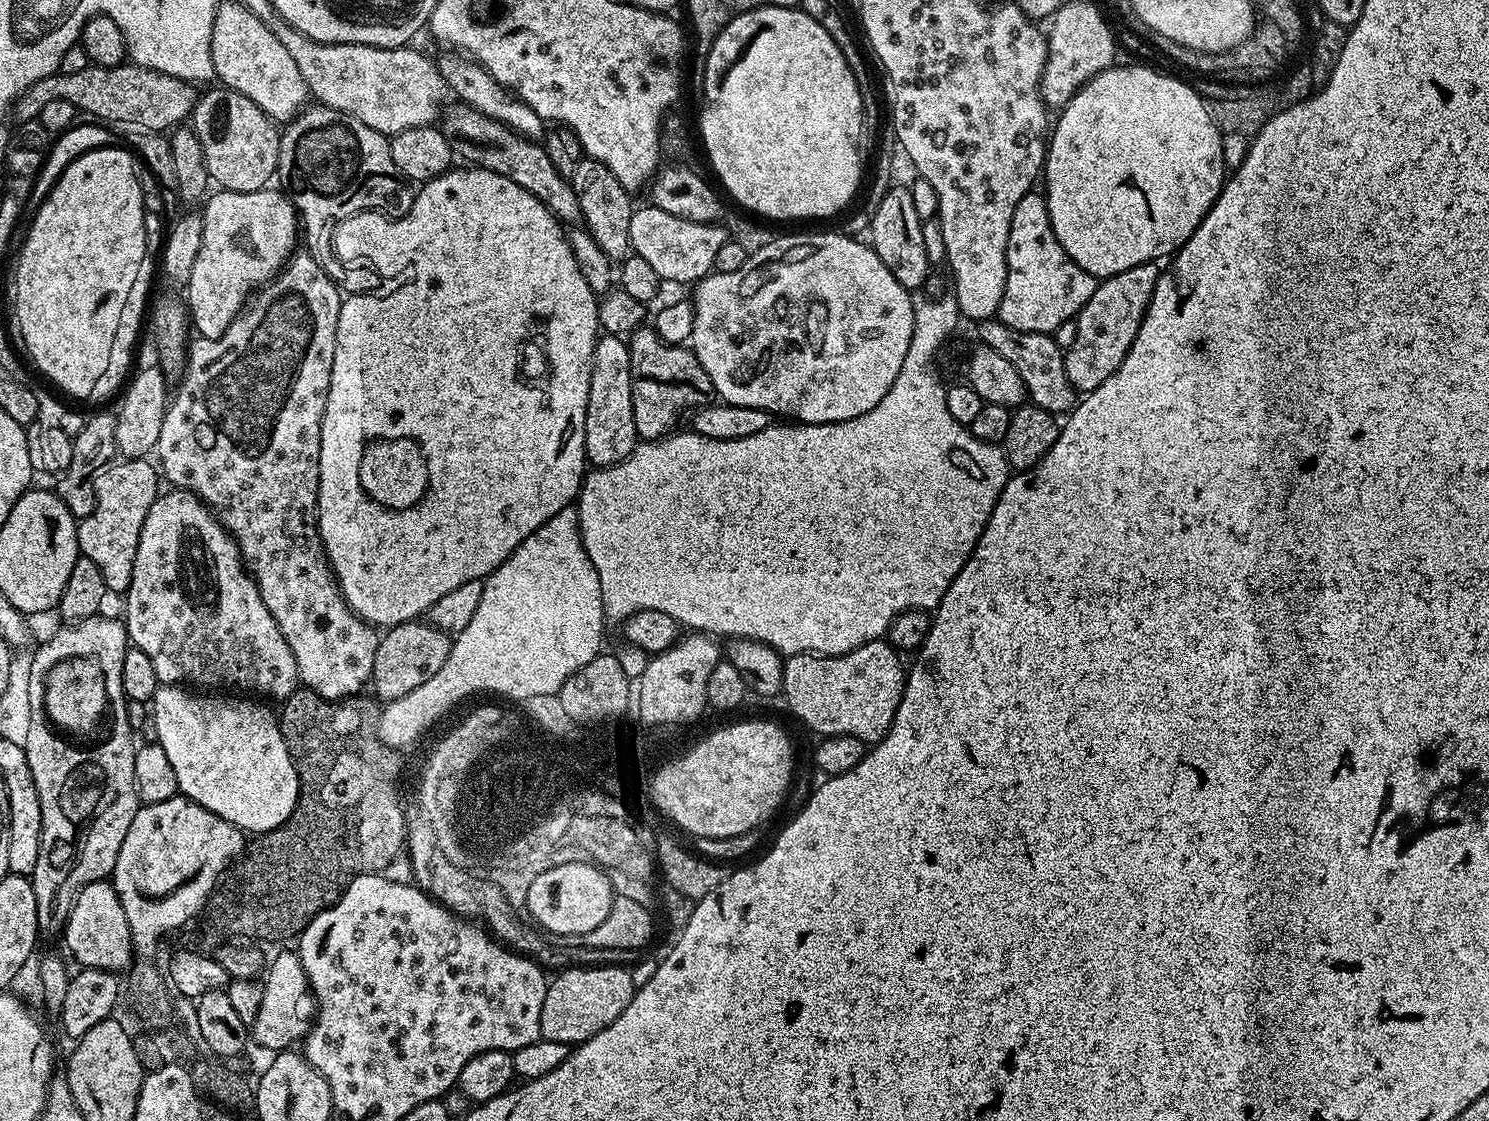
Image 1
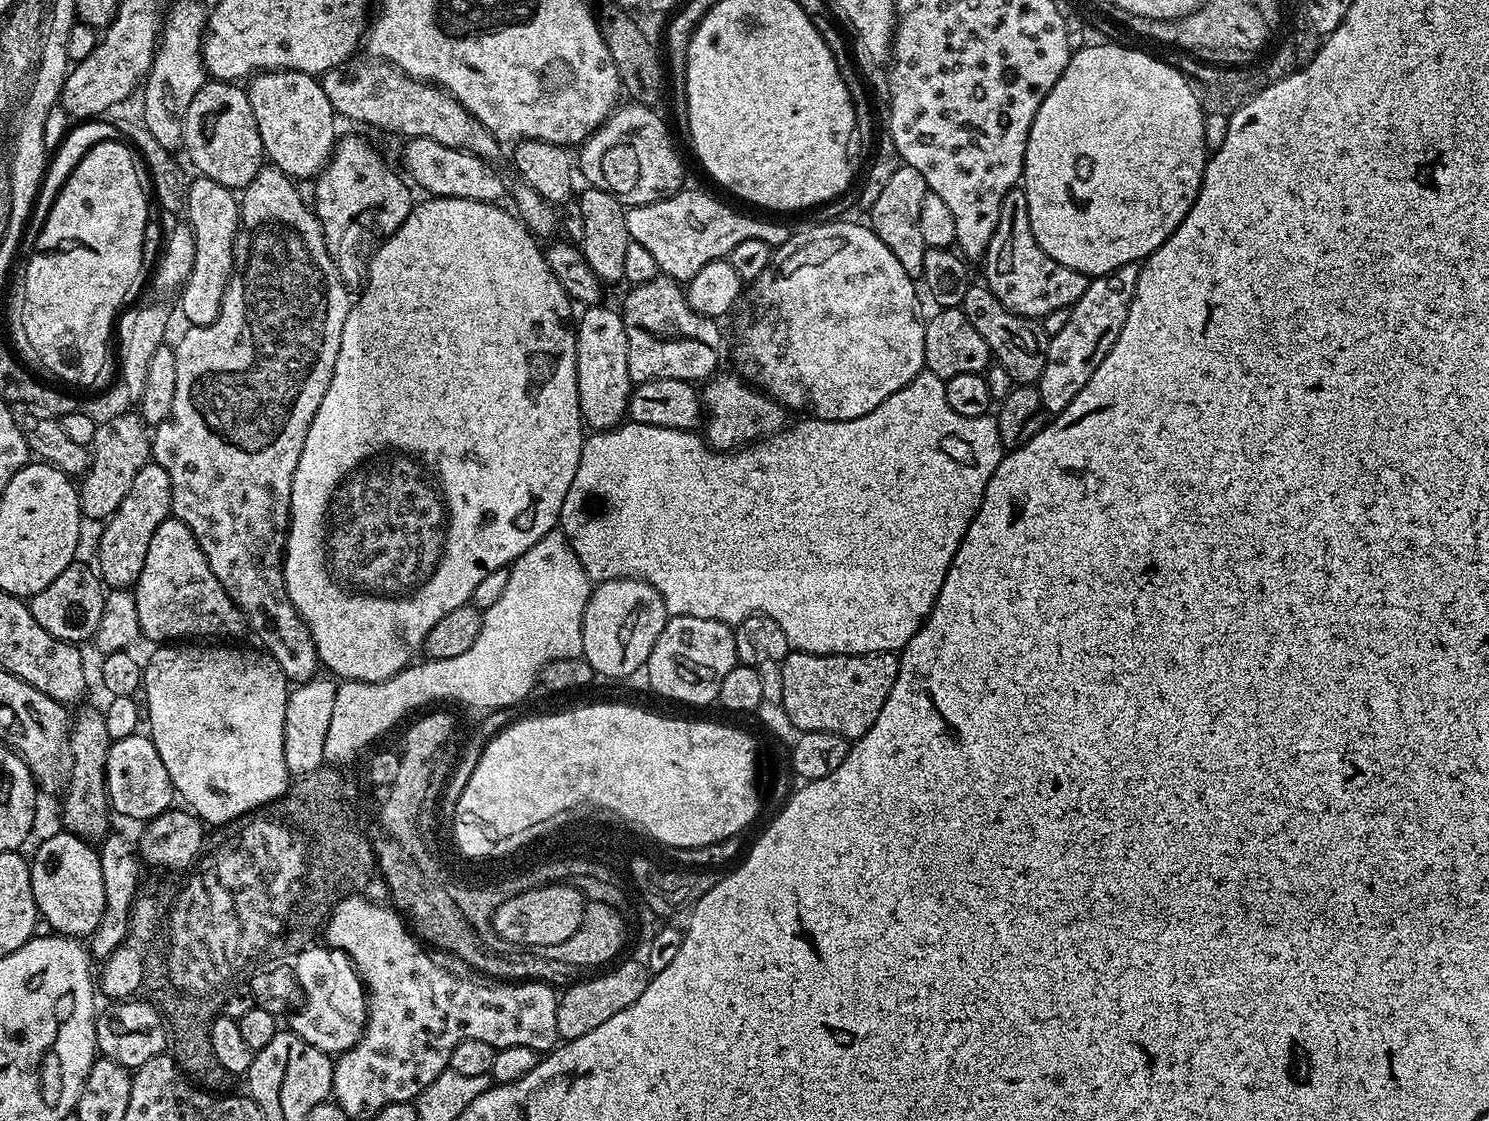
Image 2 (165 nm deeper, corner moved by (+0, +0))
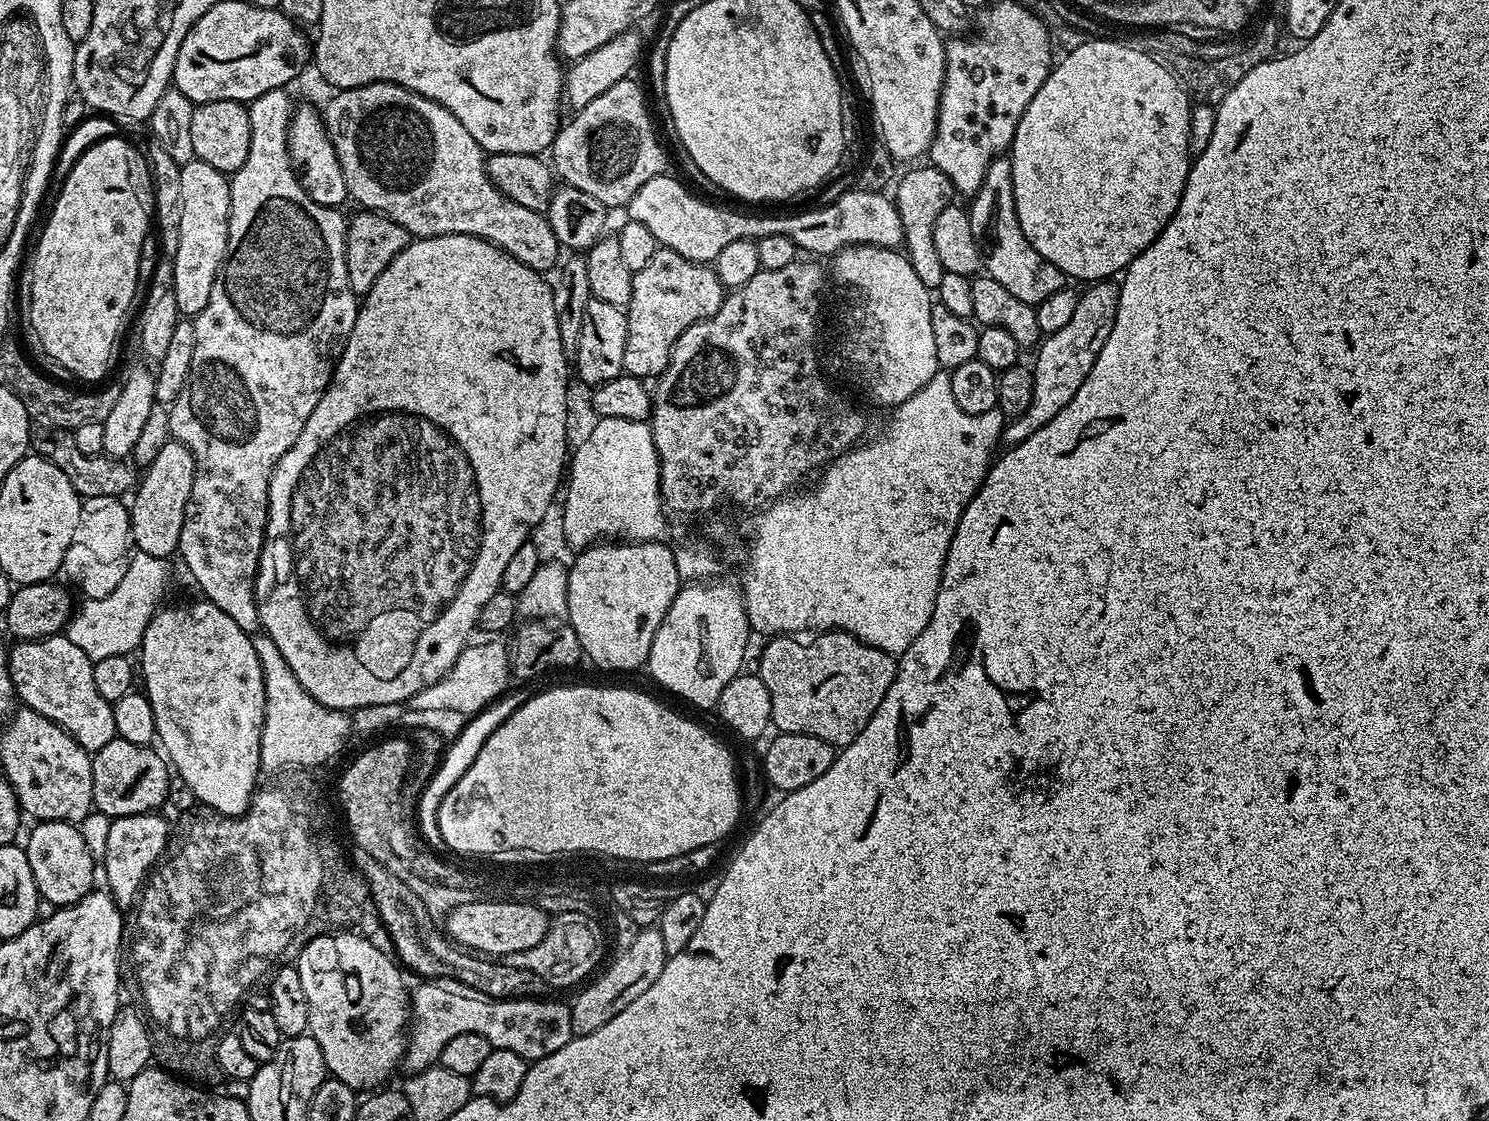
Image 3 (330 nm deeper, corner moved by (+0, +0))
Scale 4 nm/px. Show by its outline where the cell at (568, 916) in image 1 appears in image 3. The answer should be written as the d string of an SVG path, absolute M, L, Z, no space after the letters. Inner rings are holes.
M523 899L474 901L459 905L446 917L446 931L455 943L489 958L512 958L546 938L550 916Z

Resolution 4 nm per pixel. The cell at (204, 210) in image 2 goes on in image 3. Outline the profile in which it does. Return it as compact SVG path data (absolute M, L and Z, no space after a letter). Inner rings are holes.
M195 158L188 164L180 165L180 173L182 174L182 222L177 257L173 260L171 291L181 317L194 318L202 310L206 310L206 302L210 302L210 289L214 287L214 278L226 254L230 218L230 180L225 173L214 170L214 166L206 166L206 162Z

